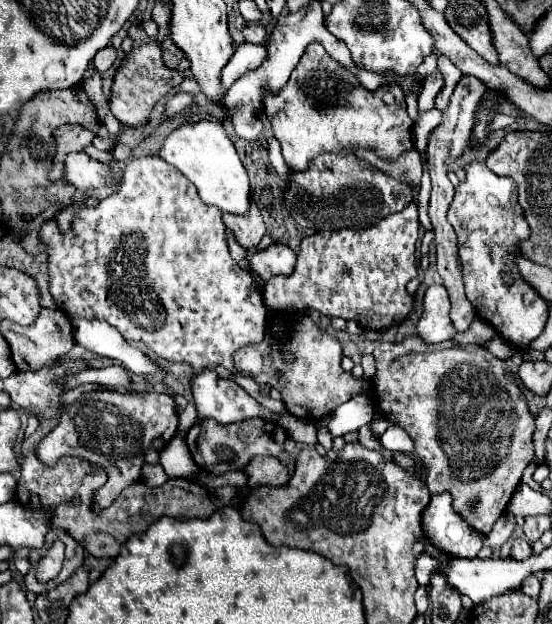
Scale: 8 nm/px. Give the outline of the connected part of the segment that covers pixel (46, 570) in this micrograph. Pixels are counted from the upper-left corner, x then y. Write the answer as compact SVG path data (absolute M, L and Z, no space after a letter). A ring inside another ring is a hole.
M55 543L47 553L45 557L39 561L37 565L37 577L39 581L51 581L57 577L57 573L61 571L61 565L59 565L59 557L61 557L61 543Z

